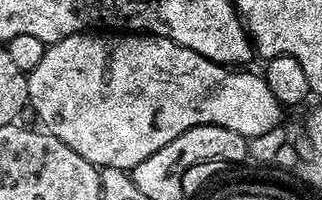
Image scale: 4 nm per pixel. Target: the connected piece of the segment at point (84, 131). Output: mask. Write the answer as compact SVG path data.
M85 32L74 36L66 36L62 40L51 43L45 49L42 60L38 60L38 68L34 68L28 74L28 106L40 117L39 125L43 129L47 130L49 134L58 136L58 140L62 140L62 144L74 148L74 152L78 152L78 156L84 157L93 166L97 168L118 168L130 172L138 164L142 164L142 160L146 160L146 156L154 156L154 152L158 152L158 148L162 148L162 144L170 144L170 140L174 140L174 136L182 136L182 132L186 132L195 126L214 124L222 128L230 128L230 132L238 132L243 138L250 139L262 136L263 133L270 132L275 126L281 125L285 121L283 119L284 114L286 114L285 107L281 106L274 96L274 92L270 92L270 88L259 73L247 74L246 71L247 69L244 68L221 66L220 63L212 62L206 56L202 56L169 38L160 38L157 34Z

